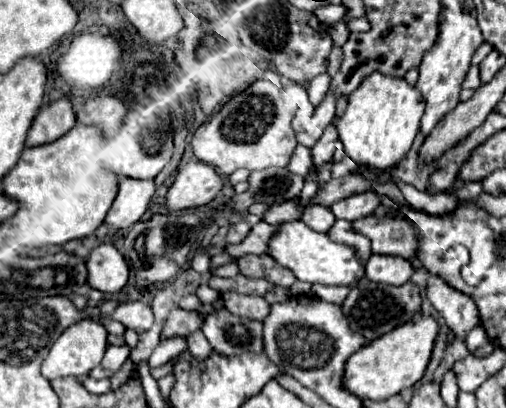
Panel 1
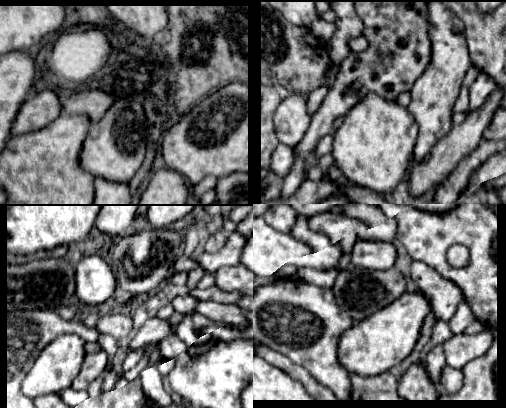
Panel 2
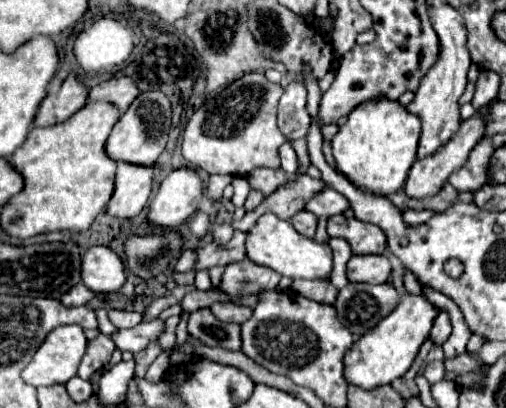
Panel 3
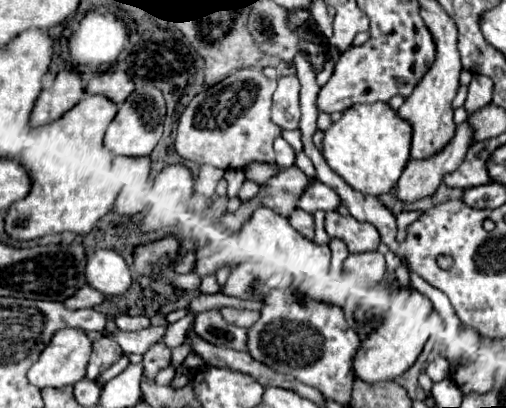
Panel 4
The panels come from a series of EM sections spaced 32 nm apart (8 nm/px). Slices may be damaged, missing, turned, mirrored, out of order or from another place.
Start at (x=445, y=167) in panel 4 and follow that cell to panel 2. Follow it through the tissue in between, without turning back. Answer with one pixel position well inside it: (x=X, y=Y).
(x=449, y=153)

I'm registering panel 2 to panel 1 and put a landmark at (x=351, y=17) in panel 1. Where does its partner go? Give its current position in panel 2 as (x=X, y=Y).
(x=347, y=34)

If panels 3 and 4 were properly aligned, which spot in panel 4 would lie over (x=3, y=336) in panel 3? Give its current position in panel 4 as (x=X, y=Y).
(x=9, y=336)

